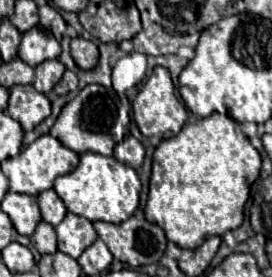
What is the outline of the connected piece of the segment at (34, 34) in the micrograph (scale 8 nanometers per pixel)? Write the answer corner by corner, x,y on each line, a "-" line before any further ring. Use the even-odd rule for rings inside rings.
34,26
22,36
18,56
32,68
42,64
44,60
52,60
60,56
60,44
52,36
52,32
44,32
44,28

